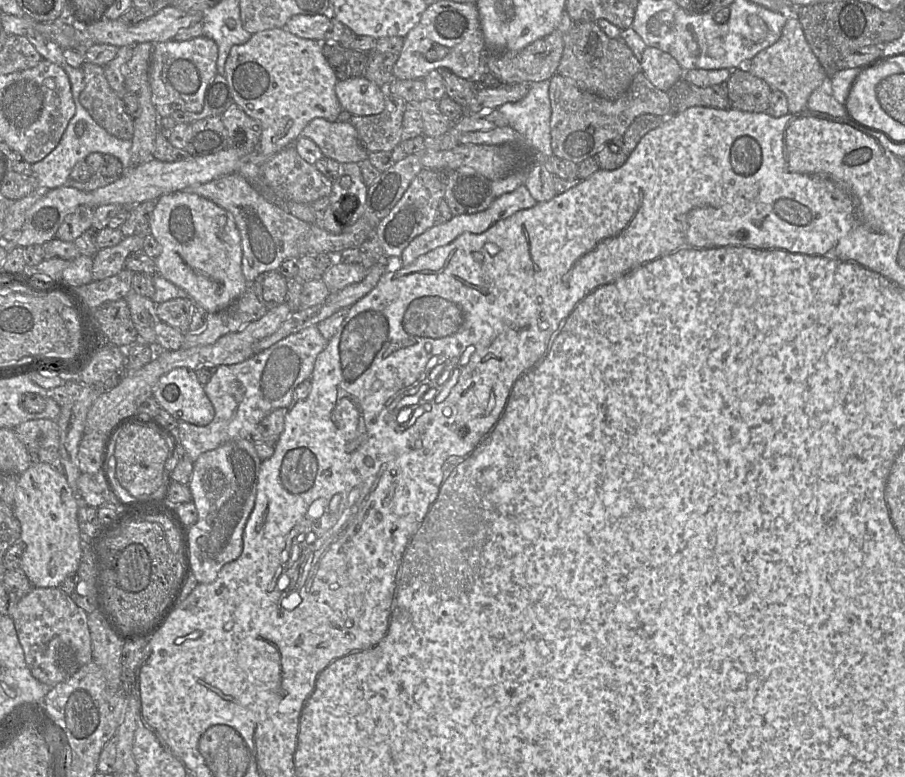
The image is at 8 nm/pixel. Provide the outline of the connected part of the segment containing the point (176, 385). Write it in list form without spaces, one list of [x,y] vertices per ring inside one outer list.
[[[179,367],[160,377],[152,396],[178,422],[205,426],[214,419],[213,404],[192,369]]]

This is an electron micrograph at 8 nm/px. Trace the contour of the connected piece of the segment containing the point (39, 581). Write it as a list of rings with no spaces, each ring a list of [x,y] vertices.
[[[48,463],[31,464],[17,482],[13,511],[21,525],[24,543],[20,569],[35,588],[59,588],[69,575],[75,575],[82,558],[78,510],[80,497],[71,489],[65,475]]]

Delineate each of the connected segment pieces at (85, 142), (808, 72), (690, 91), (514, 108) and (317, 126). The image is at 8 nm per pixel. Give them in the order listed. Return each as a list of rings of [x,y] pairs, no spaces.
[[[67,63],[61,66],[67,73],[70,83],[72,97],[76,106],[74,116],[68,122],[68,125],[58,143],[58,145],[41,161],[31,164],[32,174],[37,180],[38,188],[36,190],[48,191],[65,185],[69,181],[70,173],[75,164],[93,153],[99,152],[111,154],[117,157],[125,169],[132,167],[130,150],[132,139],[122,140],[109,134],[103,127],[96,123],[88,111],[81,105],[79,95],[84,89],[84,74],[81,68],[75,68]]]
[[[796,16],[788,17],[780,38],[756,54],[745,67],[754,76],[764,80],[772,90],[779,90],[785,94],[790,113],[806,109],[809,96],[827,77],[825,70],[812,52]]]
[[[682,77],[667,93],[670,98],[672,114],[678,114],[694,106],[716,109],[731,108],[731,102],[725,84],[700,87],[688,82]]]
[[[550,79],[533,82],[523,99],[497,108],[507,118],[508,125],[520,134],[522,142],[544,157],[553,155],[549,86]]]
[[[315,118],[302,130],[301,137],[311,139],[324,157],[343,163],[360,163],[369,152],[361,144],[357,130],[349,121],[329,122]]]

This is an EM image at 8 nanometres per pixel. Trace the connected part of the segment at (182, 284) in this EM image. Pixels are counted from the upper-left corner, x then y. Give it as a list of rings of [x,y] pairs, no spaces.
[[[185,191],[162,195],[155,202],[150,234],[161,247],[160,255],[154,259],[156,274],[183,289],[207,313],[224,310],[250,286],[242,274],[241,237],[235,220],[230,212],[212,201]]]

